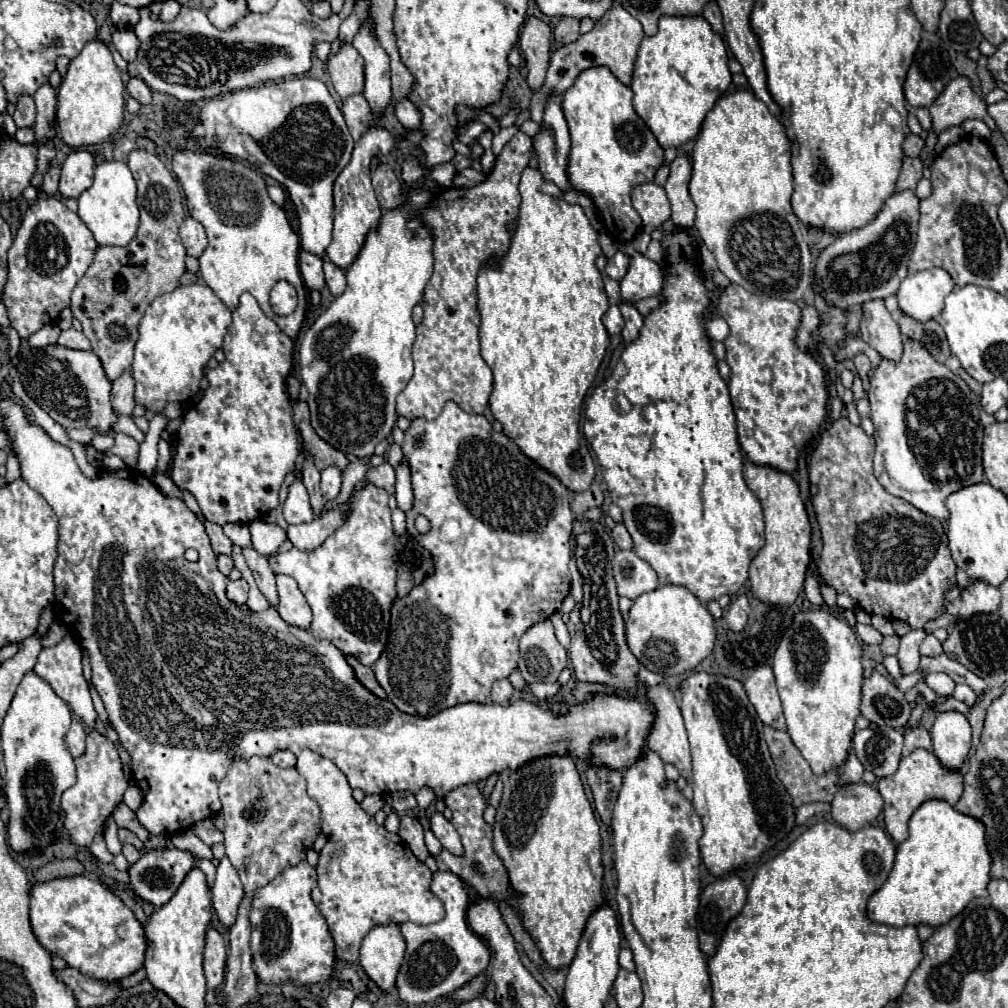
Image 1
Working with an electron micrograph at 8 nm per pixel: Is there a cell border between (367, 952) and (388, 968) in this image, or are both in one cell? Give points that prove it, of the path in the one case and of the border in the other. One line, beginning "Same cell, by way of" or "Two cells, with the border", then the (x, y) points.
Same cell, by way of (376, 958)

